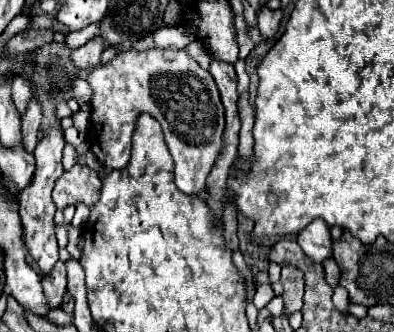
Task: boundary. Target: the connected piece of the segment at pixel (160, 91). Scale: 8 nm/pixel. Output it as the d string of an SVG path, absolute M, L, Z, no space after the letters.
M127 50L119 52L109 64L97 66L89 74L89 84L93 86L93 110L91 110L91 150L99 158L99 162L107 168L125 168L131 158L131 136L137 126L137 118L141 114L151 114L163 128L165 144L175 162L175 186L185 194L201 194L205 188L205 180L221 154L223 148L223 130L225 130L225 110L219 98L219 90L215 86L213 76L203 70L195 60L187 56L185 50Z

